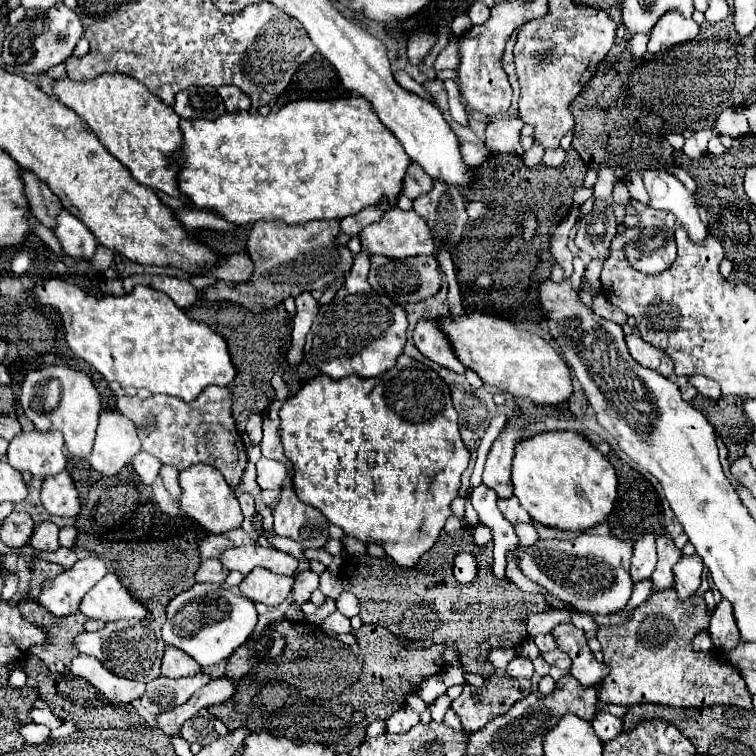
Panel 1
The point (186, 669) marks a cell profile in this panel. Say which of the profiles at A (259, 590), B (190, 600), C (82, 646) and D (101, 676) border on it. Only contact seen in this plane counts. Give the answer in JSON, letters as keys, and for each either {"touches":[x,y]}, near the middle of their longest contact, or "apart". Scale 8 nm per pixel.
{"A":"apart","B":{"touches":[186,654]},"C":{"touches":[161,660]},"D":"apart"}

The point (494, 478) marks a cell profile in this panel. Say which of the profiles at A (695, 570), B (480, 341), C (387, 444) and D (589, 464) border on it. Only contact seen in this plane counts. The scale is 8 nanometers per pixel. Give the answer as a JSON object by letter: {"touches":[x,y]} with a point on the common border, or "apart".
{"A":"apart","B":{"touches":[528,402]},"C":"apart","D":{"touches":[511,466]}}

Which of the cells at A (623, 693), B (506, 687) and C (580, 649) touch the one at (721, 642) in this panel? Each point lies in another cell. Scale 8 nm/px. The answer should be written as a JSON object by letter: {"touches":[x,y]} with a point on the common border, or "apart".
{"A":{"touches":[709,621]},"B":"apart","C":"apart"}

